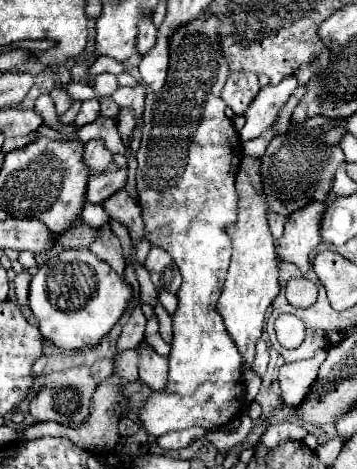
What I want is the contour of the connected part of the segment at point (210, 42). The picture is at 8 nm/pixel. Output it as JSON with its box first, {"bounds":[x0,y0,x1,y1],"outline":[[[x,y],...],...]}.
{"bounds":[137,17,241,437],"outline":[[[217,17],[205,21],[197,19],[181,27],[171,39],[171,63],[163,89],[155,95],[147,95],[143,141],[137,151],[137,193],[143,211],[145,239],[173,255],[175,265],[183,275],[183,285],[177,291],[179,307],[173,315],[173,345],[169,355],[169,385],[161,393],[151,393],[139,407],[139,421],[149,435],[161,437],[169,431],[181,431],[189,427],[219,429],[235,419],[241,409],[241,355],[229,333],[223,327],[223,319],[215,309],[221,295],[223,281],[229,269],[231,239],[225,227],[237,219],[237,191],[235,175],[241,163],[241,139],[233,123],[225,117],[225,103],[219,97],[229,77],[227,61],[221,53],[217,37]]]}

